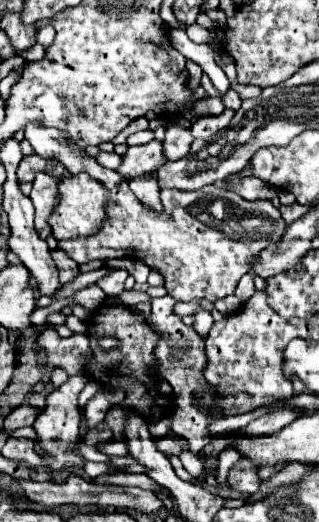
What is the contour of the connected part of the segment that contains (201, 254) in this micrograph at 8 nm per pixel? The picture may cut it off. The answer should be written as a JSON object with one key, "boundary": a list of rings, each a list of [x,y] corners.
{"boundary":[[[30,121],[26,125],[26,139],[38,155],[60,159],[70,175],[88,173],[110,191],[110,221],[96,235],[66,239],[60,241],[58,247],[70,253],[80,265],[96,259],[136,257],[166,279],[166,291],[176,301],[206,299],[214,303],[234,293],[240,277],[250,271],[250,263],[258,259],[260,251],[268,245],[278,245],[288,227],[282,215],[270,205],[260,205],[256,211],[246,211],[238,201],[234,209],[222,203],[218,205],[218,199],[232,199],[232,191],[222,185],[210,185],[210,189],[206,189],[206,201],[200,199],[200,191],[182,193],[176,189],[162,189],[160,199],[164,209],[158,213],[134,197],[120,173],[102,167],[84,149],[76,147],[74,141],[68,141],[60,129],[48,129]]]}

